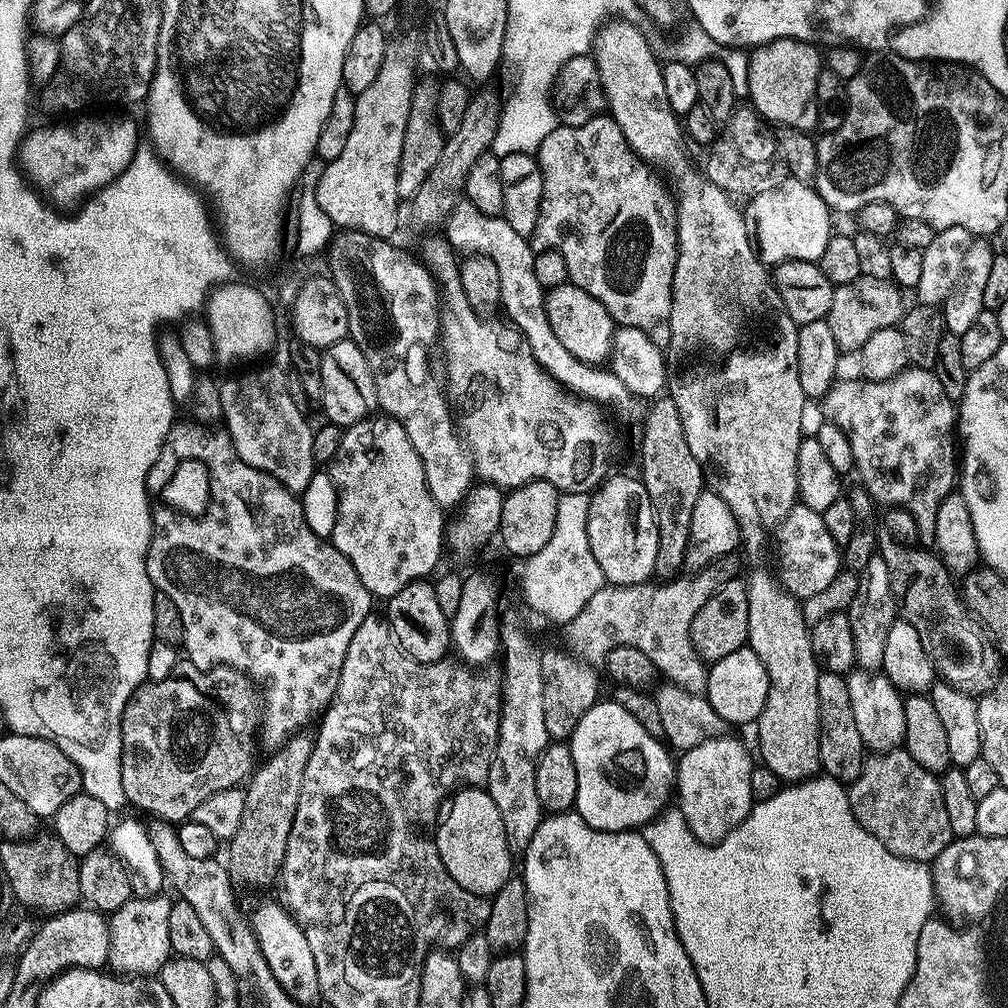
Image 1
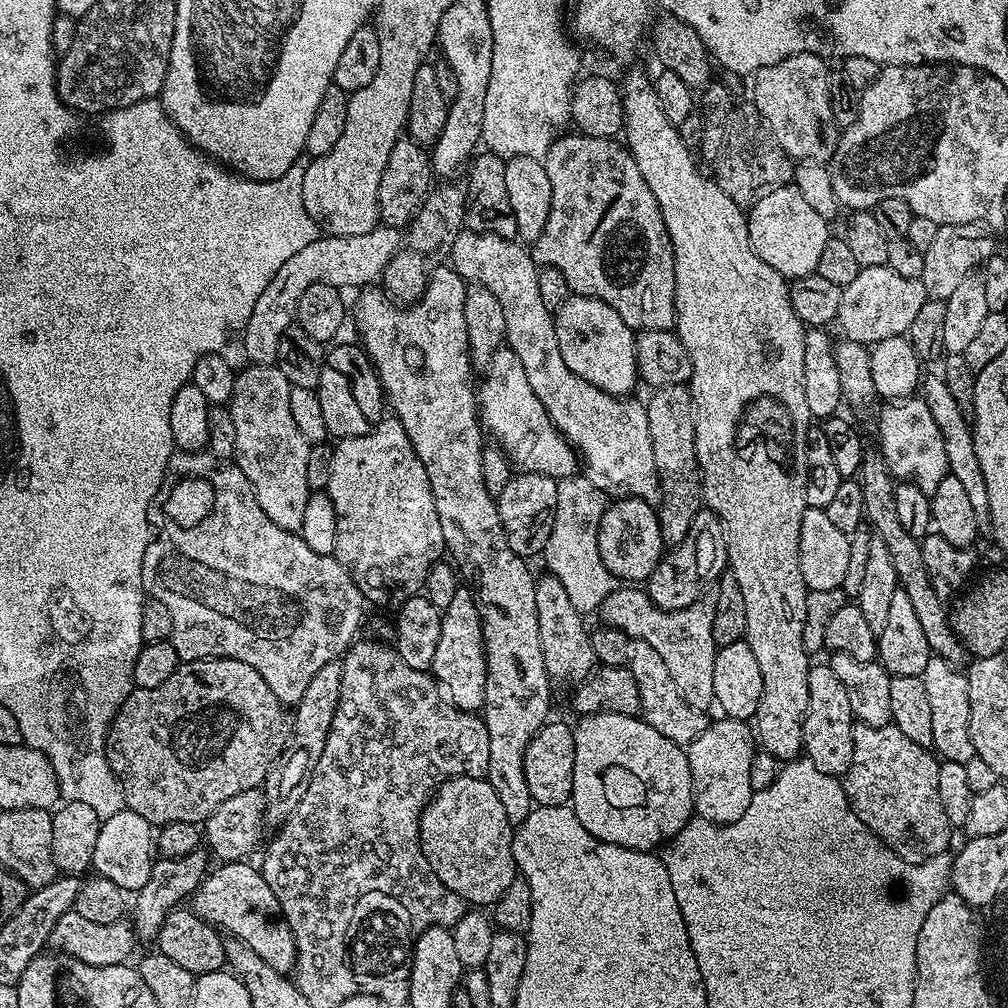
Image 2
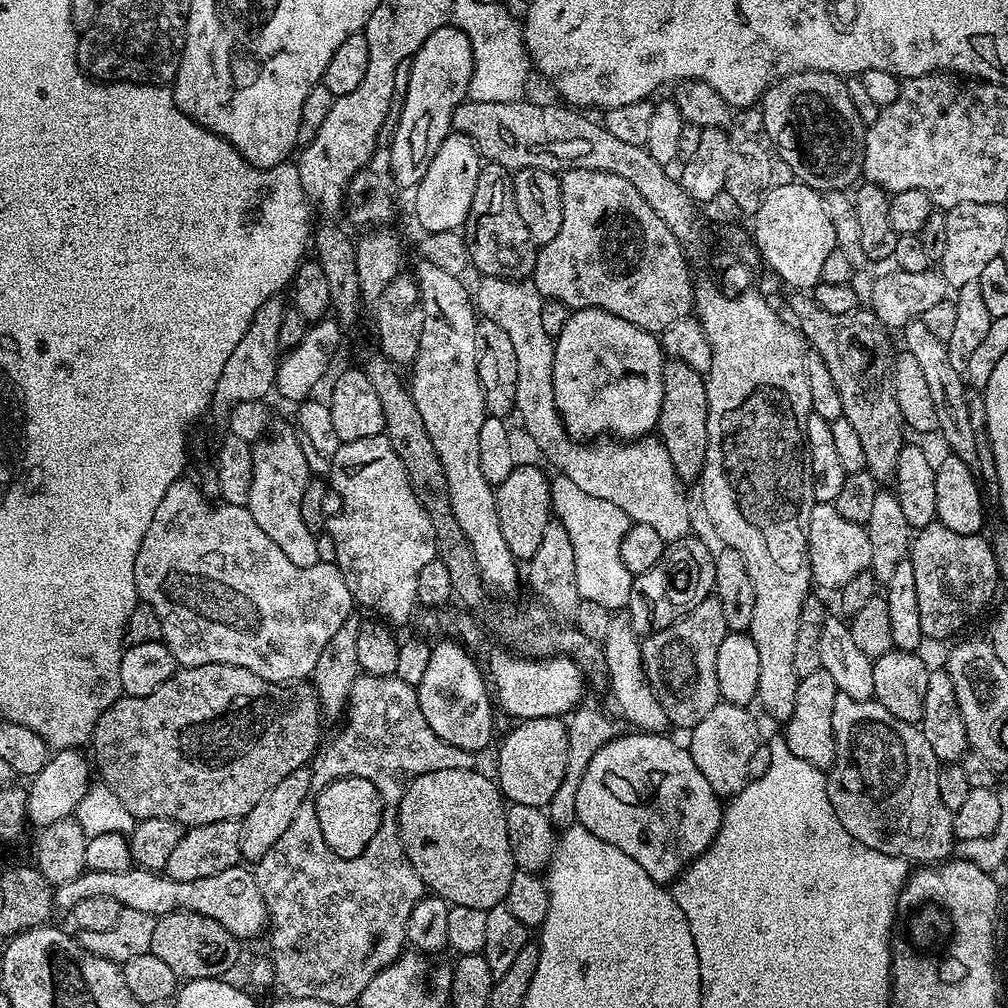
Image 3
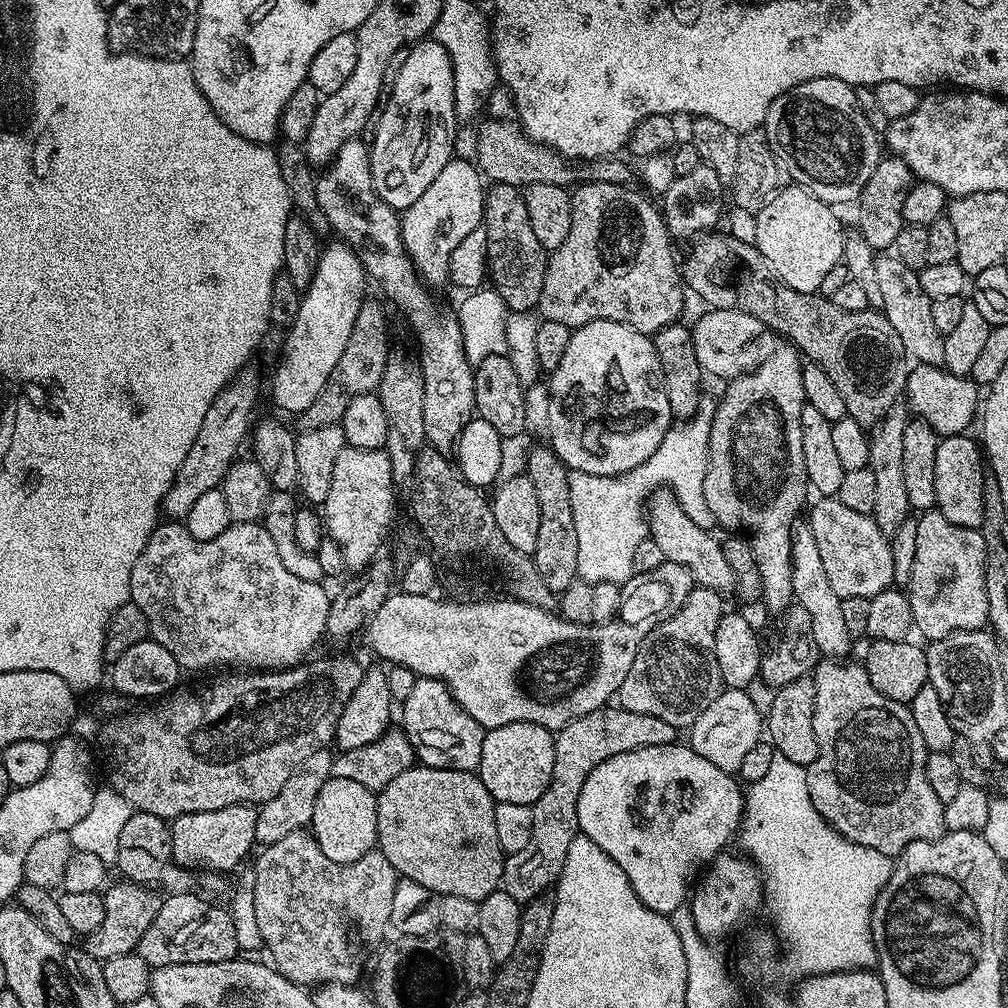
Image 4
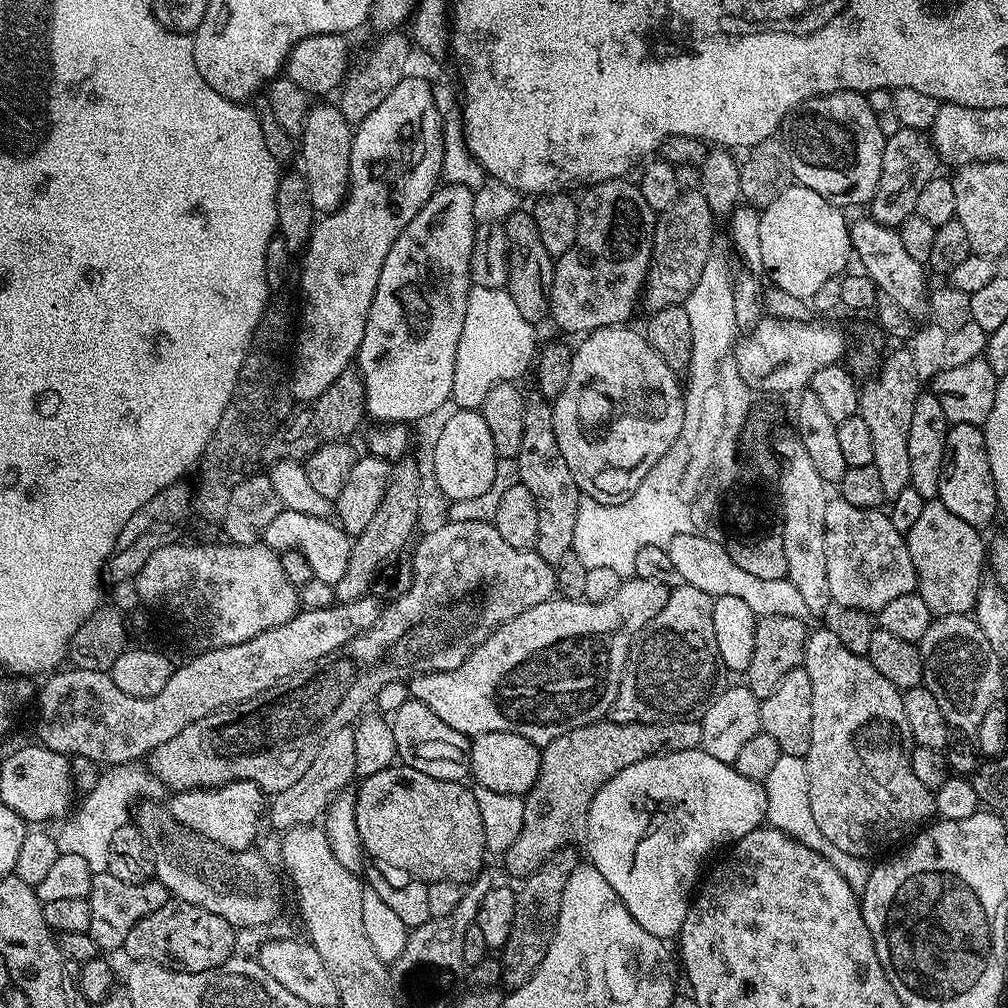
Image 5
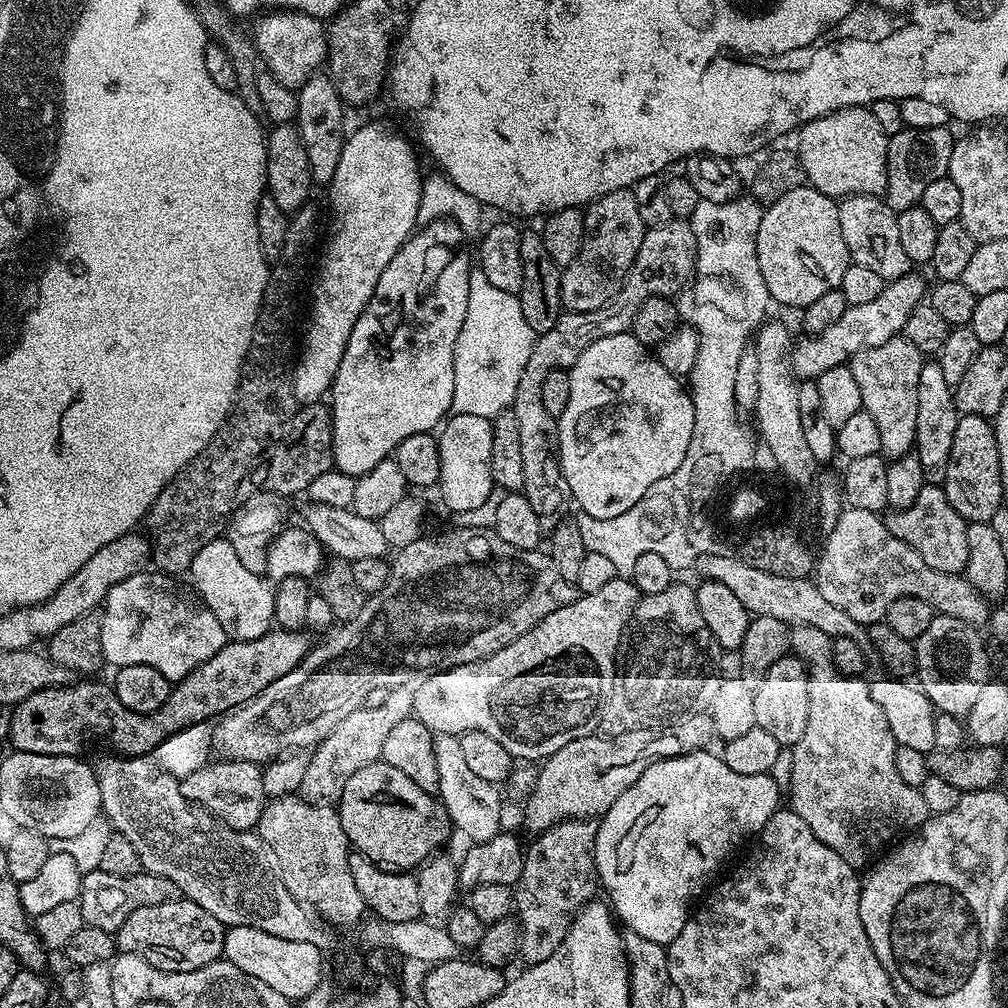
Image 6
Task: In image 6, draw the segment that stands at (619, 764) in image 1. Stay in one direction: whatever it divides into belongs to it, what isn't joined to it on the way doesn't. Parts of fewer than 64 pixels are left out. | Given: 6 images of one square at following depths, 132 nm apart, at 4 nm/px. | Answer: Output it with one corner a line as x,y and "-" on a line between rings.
712,750
666,758
646,766
646,770
642,770
642,778
638,778
638,782
634,782
634,786
630,786
630,790
626,790
620,795
618,802
614,802
614,806
610,806
610,810
606,810
603,816
599,817
596,826
596,875
599,887
603,891
604,888
608,891
609,898
607,897
607,899
610,901
615,919
627,931
638,934
638,938
647,938
649,942
658,942
665,946
674,942
674,938
678,938
678,934
682,934
682,926
686,926
698,898
703,897
709,885
717,879
716,871
731,858
732,851
743,840
751,841
760,835
766,822
770,822
772,815
781,807
780,796
782,800
782,786
771,774
750,774
749,776
734,774
734,770
730,770
730,766
726,766
724,759
717,753
715,756

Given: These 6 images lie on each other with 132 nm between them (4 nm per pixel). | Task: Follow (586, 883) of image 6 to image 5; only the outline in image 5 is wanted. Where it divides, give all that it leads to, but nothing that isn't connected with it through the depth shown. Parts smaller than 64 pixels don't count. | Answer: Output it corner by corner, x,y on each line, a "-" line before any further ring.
569,846
558,850
538,870
523,877
514,902
514,926
510,930
510,938
506,938
498,959
502,965
500,984
505,989
521,988
540,967
542,958
546,958
546,950
550,950
552,930
558,922
558,914
562,910
562,890
566,890
566,882
570,882
570,874
574,874
578,857
575,847

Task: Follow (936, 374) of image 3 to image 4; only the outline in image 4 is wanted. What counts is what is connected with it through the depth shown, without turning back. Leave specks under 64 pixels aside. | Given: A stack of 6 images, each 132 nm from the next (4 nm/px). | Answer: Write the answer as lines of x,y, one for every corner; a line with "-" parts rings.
880,254
876,257
880,291
883,297
882,311
890,326
898,330
904,352
917,364
939,364
944,362
944,336
934,326
931,298
922,290
917,269
906,266
894,254

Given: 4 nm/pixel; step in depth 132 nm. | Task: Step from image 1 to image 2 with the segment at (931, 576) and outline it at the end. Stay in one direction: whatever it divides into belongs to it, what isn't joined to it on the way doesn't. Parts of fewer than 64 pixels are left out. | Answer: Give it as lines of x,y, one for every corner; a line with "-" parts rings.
865,451
858,479
864,499
864,519
878,539
886,542
886,548
890,550
890,560
894,562
899,587
910,596
914,614
918,614
918,622
922,622
922,634
926,634
926,642
932,648
932,655
941,656
953,666
960,666
960,663
963,665
964,656
966,657
964,643
957,638
956,631
952,629
949,609
948,612
944,609
945,601
932,589
932,583
926,574
926,566
922,562
920,540
906,534
906,530
902,530
902,522
898,522
898,513
894,507
896,484
892,473
888,471
888,464
880,457
879,451

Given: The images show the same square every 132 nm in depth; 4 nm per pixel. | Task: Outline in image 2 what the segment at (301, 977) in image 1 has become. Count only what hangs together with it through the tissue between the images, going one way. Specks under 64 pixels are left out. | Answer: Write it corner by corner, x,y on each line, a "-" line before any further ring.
224,862
216,867
209,871
191,897
191,911
209,924
219,926
229,937
250,946
275,972
291,973
296,966
296,939
284,921
284,912
263,871
259,867
251,868
248,862

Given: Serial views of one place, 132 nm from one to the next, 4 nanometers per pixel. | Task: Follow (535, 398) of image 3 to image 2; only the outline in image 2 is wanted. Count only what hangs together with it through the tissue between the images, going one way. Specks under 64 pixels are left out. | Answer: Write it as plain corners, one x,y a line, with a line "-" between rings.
461,230
450,249
450,267
463,280
480,284
502,302
508,327
507,347
518,354
522,370
526,370
530,381
530,390
538,394
538,402
542,402
554,426
576,449
583,463
584,460
588,463
585,468
583,465
583,475
609,498
633,496
655,501
660,495
660,479
654,466
645,401
603,392
578,378
578,374
562,362
553,313
542,306
542,297
538,295
538,265
531,251
512,238

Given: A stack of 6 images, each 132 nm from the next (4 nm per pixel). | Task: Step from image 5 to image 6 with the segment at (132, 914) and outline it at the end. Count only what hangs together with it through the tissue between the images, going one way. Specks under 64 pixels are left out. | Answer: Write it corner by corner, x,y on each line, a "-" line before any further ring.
97,870
83,873
80,878
78,903
84,923
113,934
120,929
122,922
126,922
126,918
130,918
130,914
134,914
134,910
142,910
142,906
162,906
162,902
179,899
178,886
174,886
170,878
162,878
153,872
141,870
133,876
119,876

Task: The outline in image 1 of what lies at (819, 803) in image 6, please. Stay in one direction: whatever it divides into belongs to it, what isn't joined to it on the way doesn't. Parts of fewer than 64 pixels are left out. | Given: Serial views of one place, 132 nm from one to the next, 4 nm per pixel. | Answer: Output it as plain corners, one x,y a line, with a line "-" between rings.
907,750
873,755
865,763
860,777
848,788
848,797
854,818
862,827
870,834
874,834
874,838
878,838
878,842
882,842
886,850
907,860
931,862
938,854
942,854
942,850
946,850
946,846
954,839
937,773
928,772
922,766
918,766
918,762
914,762
914,758

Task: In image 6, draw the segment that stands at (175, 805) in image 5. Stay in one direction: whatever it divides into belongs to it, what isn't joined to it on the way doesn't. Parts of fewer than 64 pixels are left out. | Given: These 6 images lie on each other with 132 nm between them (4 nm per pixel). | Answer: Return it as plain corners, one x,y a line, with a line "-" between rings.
217,759
217,764
207,762
194,774
186,774
179,780
182,794
213,812
226,826
243,832
255,829
260,823
260,815
266,803
264,795
264,773
261,765
245,760

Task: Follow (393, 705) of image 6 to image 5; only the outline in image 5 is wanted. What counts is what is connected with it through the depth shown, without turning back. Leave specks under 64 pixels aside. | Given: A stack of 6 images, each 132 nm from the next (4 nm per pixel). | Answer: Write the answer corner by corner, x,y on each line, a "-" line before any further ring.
351,727
334,730
334,734
330,734
330,738
326,738
318,750
314,762
310,762
306,774
302,774
294,786
271,797
270,816
272,812
274,827
287,830
297,828
300,824
316,824
324,816
328,805
349,787
347,784
356,776
354,740
355,734

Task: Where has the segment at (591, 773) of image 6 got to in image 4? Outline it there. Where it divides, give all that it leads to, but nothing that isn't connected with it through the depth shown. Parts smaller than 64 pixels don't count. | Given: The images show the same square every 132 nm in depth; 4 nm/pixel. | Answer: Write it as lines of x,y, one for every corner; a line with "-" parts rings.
605,706
590,714
582,714
582,718
574,718
574,722
570,722
555,733
555,738
554,774
550,778
550,786
546,786
546,794
542,794
542,798
538,798
538,802
531,805
530,827
523,841
525,844
517,852
509,851
504,861
502,891
510,894
510,898
514,898
521,906
545,895
564,875
566,854
570,854
570,842
574,842
574,838
580,832
578,794
582,794
582,786
586,786
586,778
590,778
590,770
606,762
606,758
614,758
614,754
626,754
630,750
638,750
646,746
675,744
678,740
678,730
663,718
654,718
654,714
634,714
619,706

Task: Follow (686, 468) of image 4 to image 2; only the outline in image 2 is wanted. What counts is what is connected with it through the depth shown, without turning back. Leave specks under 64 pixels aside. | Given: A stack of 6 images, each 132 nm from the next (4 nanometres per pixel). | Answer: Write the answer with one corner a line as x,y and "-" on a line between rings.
583,474
567,476
557,483
558,506
554,514
554,526
542,553
542,560
548,563
547,571
558,582
562,582
570,602
581,614
595,613
614,590
614,577
602,562
598,550
598,530
602,514
608,509
610,500
598,486
594,486

